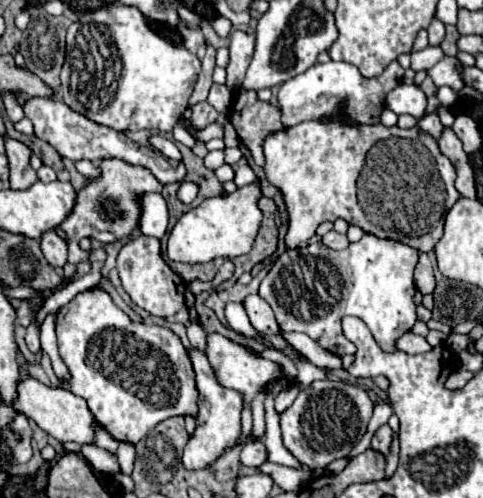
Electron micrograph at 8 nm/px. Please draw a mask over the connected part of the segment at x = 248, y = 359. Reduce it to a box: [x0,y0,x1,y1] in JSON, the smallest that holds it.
[206,333,286,439]

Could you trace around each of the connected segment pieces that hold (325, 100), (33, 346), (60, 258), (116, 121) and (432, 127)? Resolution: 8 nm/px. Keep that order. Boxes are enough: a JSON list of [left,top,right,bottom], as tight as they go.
[[278,61,404,127],[26,319,40,353],[40,229,68,267],[88,3,200,131],[418,113,444,139]]

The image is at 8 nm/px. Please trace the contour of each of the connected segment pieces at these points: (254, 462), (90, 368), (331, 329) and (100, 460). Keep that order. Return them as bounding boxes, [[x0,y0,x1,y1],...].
[[240,441,266,467],[56,289,198,443],[260,233,418,357],[82,445,120,475]]

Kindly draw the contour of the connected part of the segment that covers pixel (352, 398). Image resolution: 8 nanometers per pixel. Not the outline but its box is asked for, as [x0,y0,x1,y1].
[280,381,372,469]

